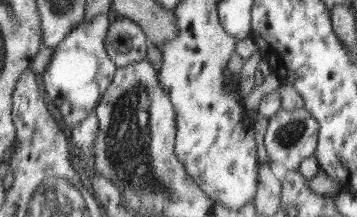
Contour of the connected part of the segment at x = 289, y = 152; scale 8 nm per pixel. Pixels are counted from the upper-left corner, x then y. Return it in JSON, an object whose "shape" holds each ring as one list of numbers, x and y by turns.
{"shape":[[280,109,269,117,267,133,263,140,269,162,280,164,287,171,298,171,300,164,315,154,315,150,318,148,319,130,319,121,305,109,290,112]]}

